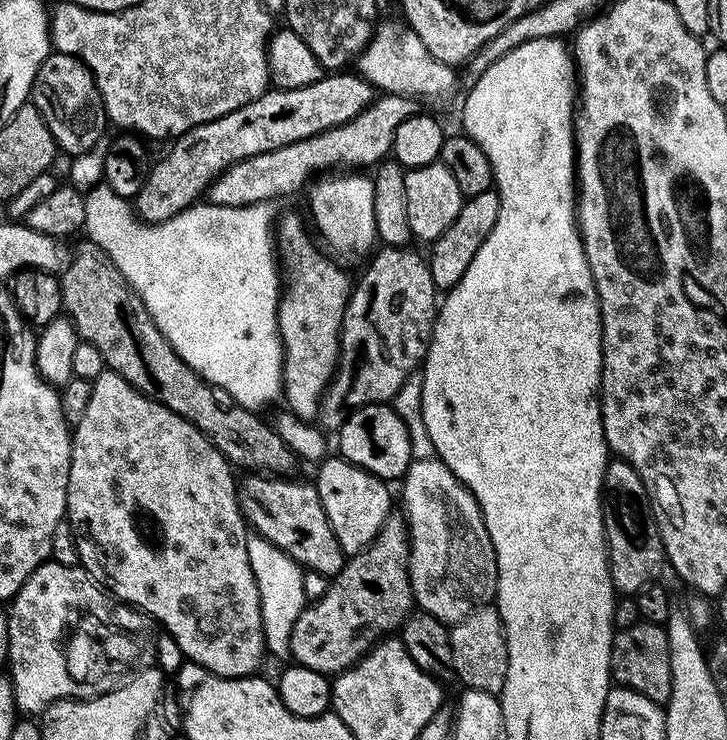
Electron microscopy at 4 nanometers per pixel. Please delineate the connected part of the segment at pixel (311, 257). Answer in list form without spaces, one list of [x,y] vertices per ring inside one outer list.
[[[288,212],[281,220],[279,217],[276,224],[276,249],[283,269],[284,266],[286,268],[276,321],[279,324],[280,340],[284,348],[283,370],[280,373],[280,379],[284,386],[284,396],[287,402],[285,405],[300,420],[310,422],[319,415],[321,398],[332,380],[339,360],[341,322],[351,296],[352,280],[351,278],[349,280],[347,274],[336,263],[327,260],[330,258],[313,240],[305,217],[301,216],[296,212]]]

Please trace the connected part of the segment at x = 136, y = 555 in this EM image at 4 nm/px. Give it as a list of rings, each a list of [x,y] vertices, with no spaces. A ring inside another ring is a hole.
[[[107,370],[100,377],[92,381],[90,406],[86,406],[86,414],[76,425],[72,433],[72,457],[70,458],[70,478],[68,479],[68,510],[66,519],[76,536],[79,565],[86,569],[97,584],[107,588],[120,599],[121,603],[133,606],[144,612],[149,612],[154,619],[160,620],[165,633],[178,642],[182,654],[191,663],[210,670],[216,676],[225,676],[226,679],[239,676],[255,676],[261,671],[260,663],[266,657],[264,646],[264,631],[262,630],[262,606],[258,594],[258,582],[254,578],[254,570],[250,570],[250,554],[248,553],[249,525],[244,513],[240,510],[238,495],[238,480],[232,477],[233,465],[228,459],[210,443],[203,432],[198,431],[186,418],[174,414],[166,406],[156,400],[143,396],[137,388],[130,387],[118,374]],[[145,512],[154,523],[160,524],[160,548],[155,548],[146,537],[140,533],[136,525],[136,515]]]

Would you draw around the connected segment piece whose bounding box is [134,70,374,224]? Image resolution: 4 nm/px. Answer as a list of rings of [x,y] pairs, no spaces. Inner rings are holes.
[[[352,70],[333,71],[318,82],[310,82],[310,86],[272,88],[254,98],[254,102],[175,137],[171,141],[172,149],[149,167],[142,190],[134,197],[134,211],[145,224],[166,222],[197,203],[216,181],[216,176],[234,162],[342,126],[350,122],[350,118],[362,114],[373,99],[371,82]]]

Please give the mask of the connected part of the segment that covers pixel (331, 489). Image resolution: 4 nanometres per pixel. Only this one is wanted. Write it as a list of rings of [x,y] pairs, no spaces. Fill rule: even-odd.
[[[339,454],[332,455],[319,461],[317,468],[320,469],[316,472],[314,483],[320,495],[322,510],[326,510],[326,518],[330,518],[330,526],[342,550],[346,554],[355,554],[365,551],[372,543],[382,522],[386,522],[388,513],[393,511],[394,504],[385,481],[371,476],[366,469],[351,464]]]

